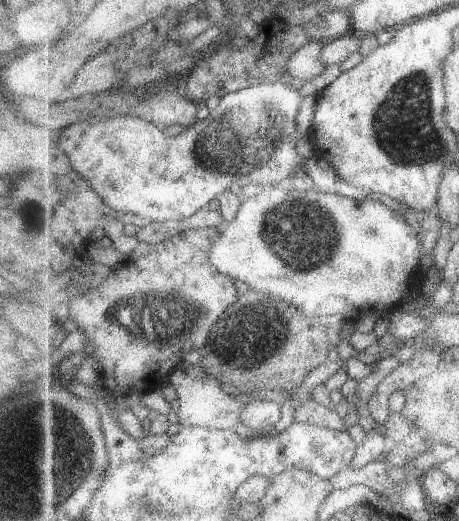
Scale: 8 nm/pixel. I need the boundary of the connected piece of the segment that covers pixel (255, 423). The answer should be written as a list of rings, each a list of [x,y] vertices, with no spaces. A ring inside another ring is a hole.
[[[249,397],[249,402],[244,406],[240,423],[246,427],[254,428],[259,434],[270,430],[281,418],[280,401],[257,400]]]

